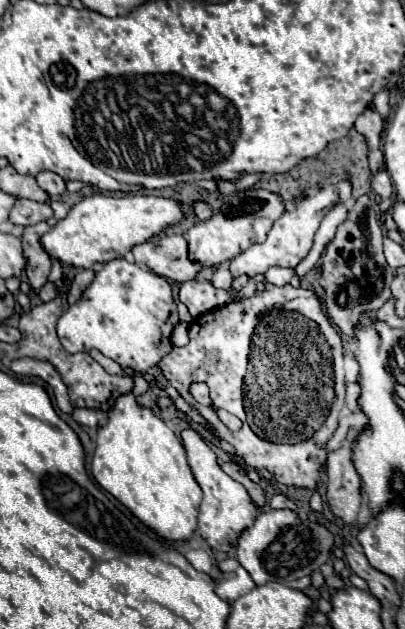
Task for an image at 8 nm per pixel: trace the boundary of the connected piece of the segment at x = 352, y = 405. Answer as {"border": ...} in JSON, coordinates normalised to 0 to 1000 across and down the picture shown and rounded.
{"border":[[[859,607],[854,645],[859,645],[864,652],[884,652],[884,633],[889,633],[889,610],[884,610],[884,607]]]}

